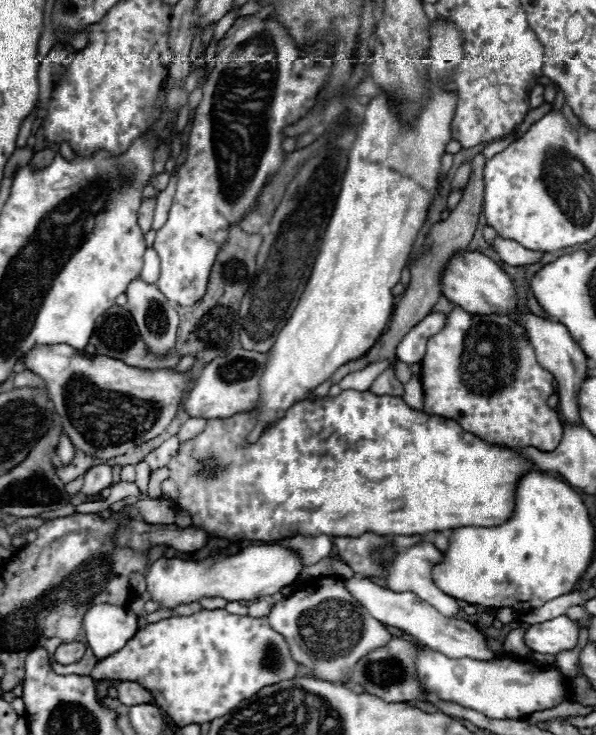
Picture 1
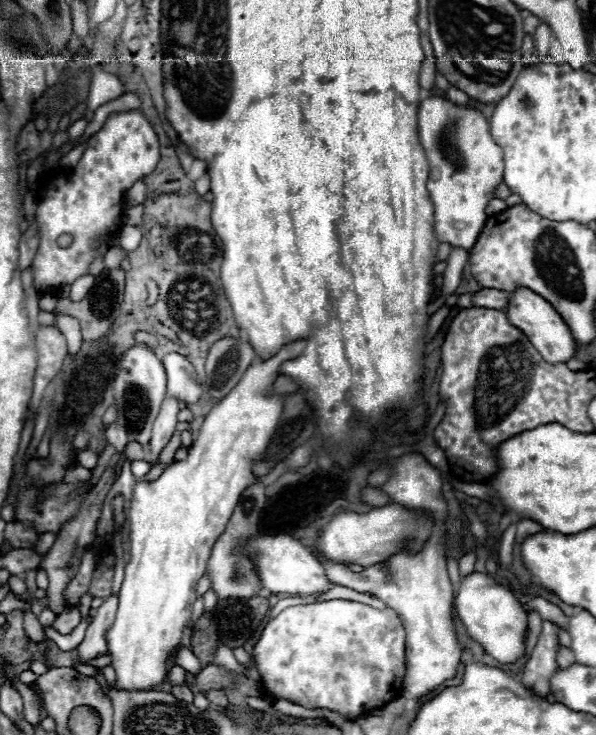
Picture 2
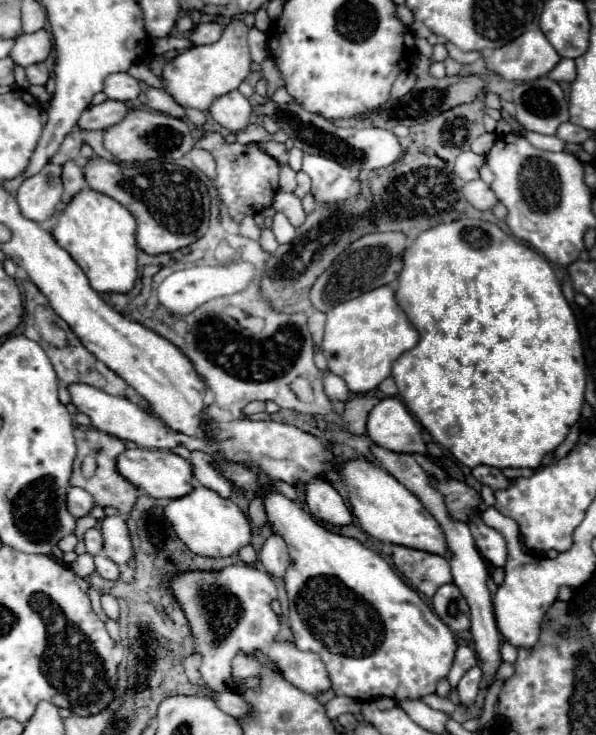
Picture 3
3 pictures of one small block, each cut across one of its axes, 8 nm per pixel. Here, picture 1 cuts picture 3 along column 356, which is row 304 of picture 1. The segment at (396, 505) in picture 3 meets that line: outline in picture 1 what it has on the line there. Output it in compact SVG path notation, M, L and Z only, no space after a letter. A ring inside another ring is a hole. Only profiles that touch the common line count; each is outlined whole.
M460 252L444 270L442 294L472 314L510 314L518 312L518 294L510 276L488 256L480 252Z

